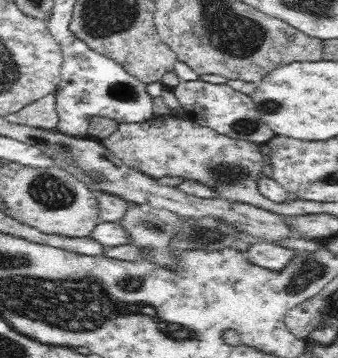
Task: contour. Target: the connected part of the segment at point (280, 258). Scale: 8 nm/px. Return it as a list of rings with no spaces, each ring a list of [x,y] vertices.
[[[260,240],[253,244],[245,255],[249,263],[260,268],[271,269],[273,272],[281,271],[286,268],[291,260],[294,259],[294,251],[281,247],[266,240]]]

